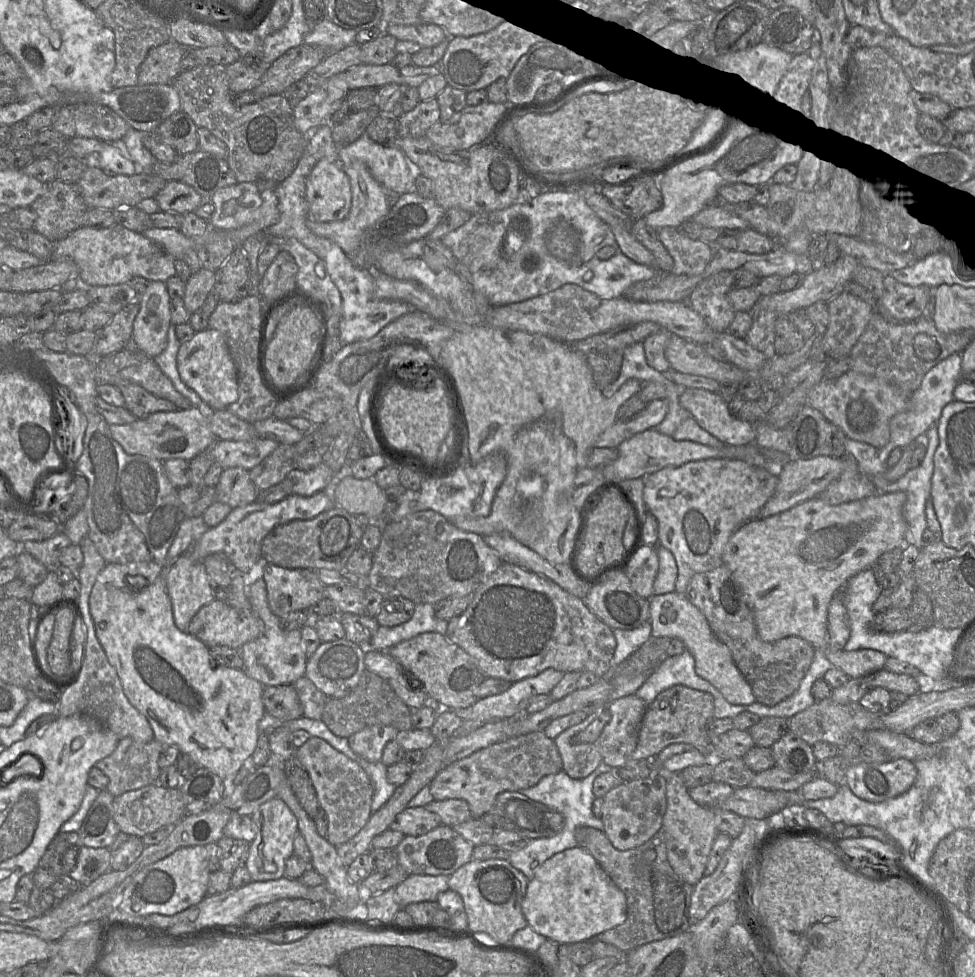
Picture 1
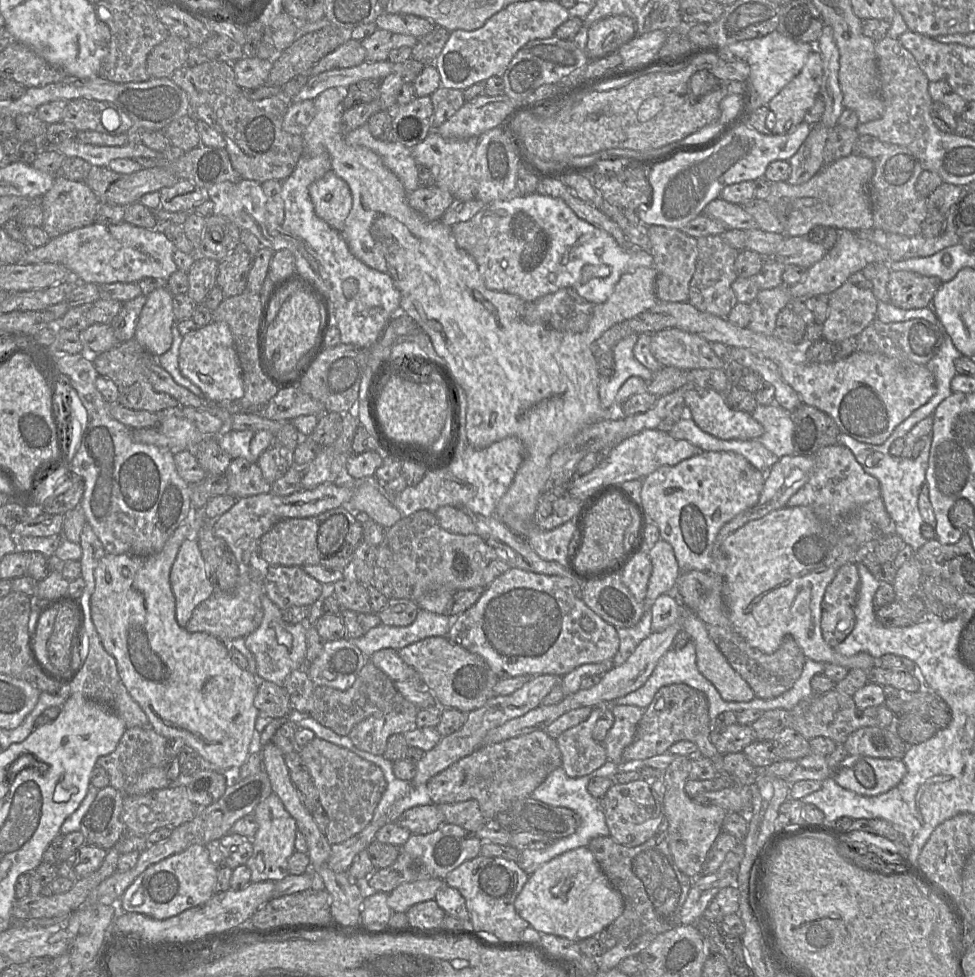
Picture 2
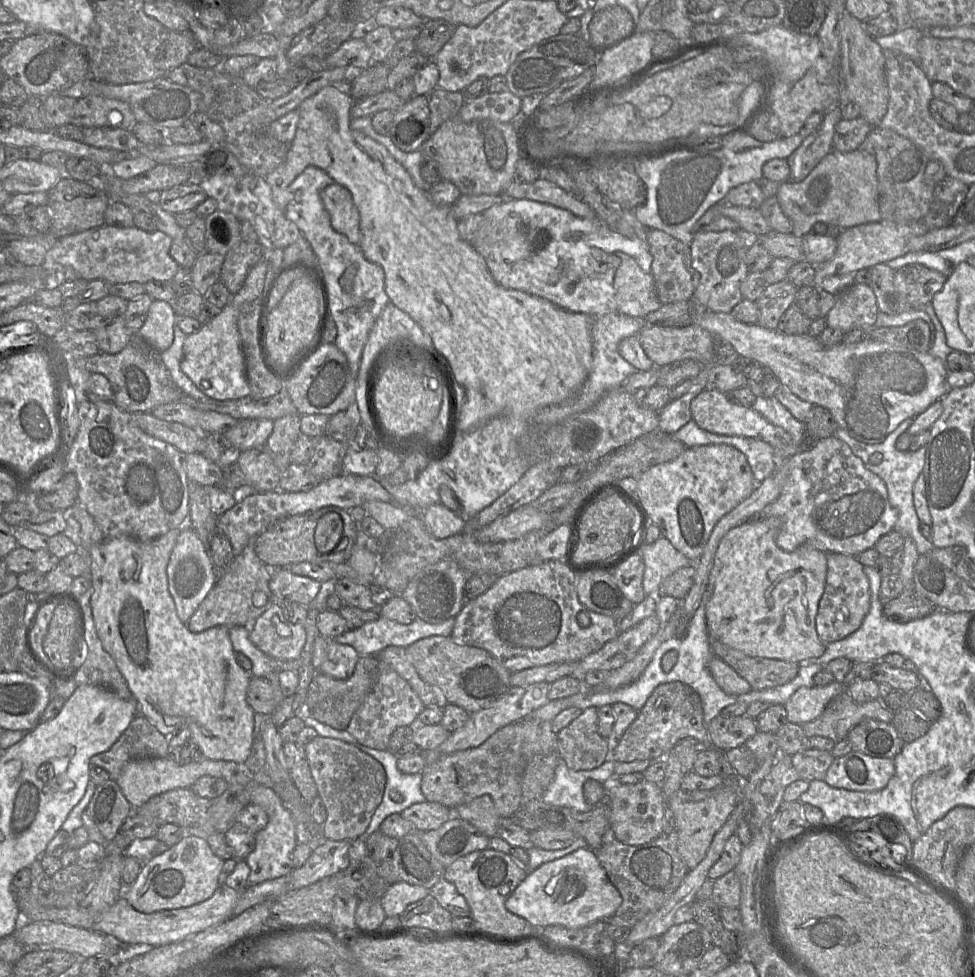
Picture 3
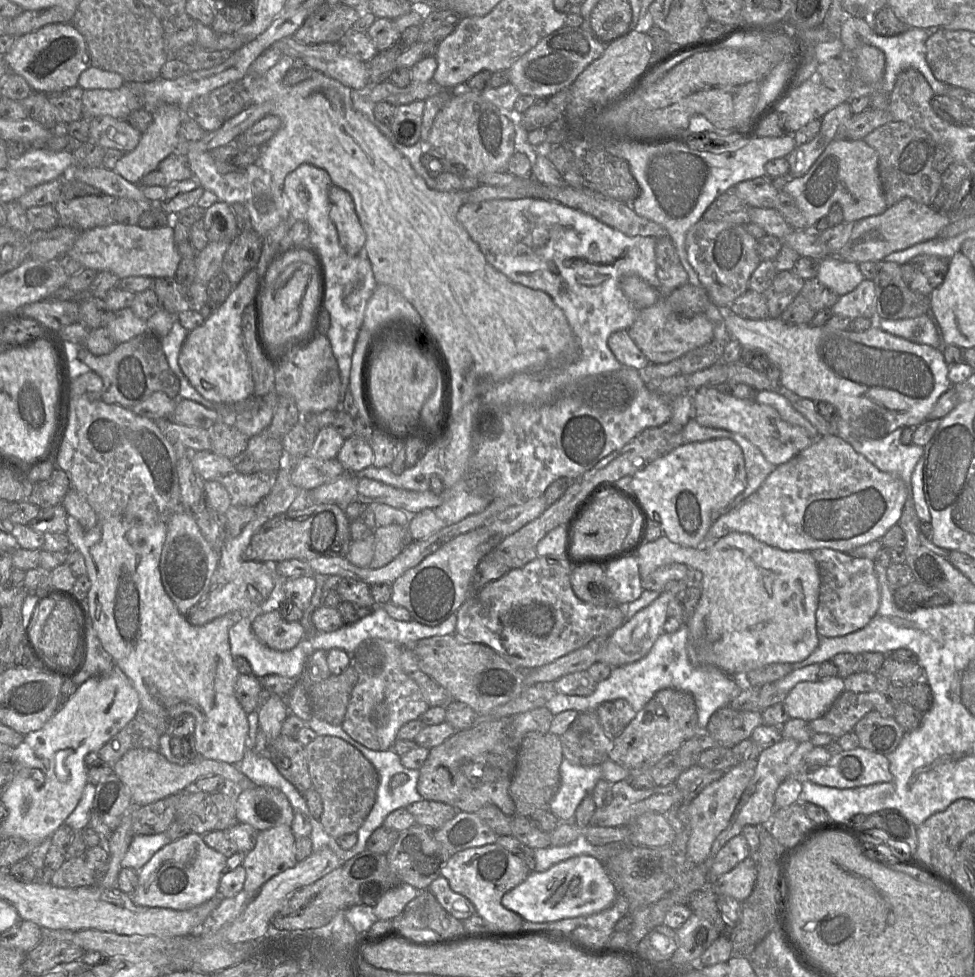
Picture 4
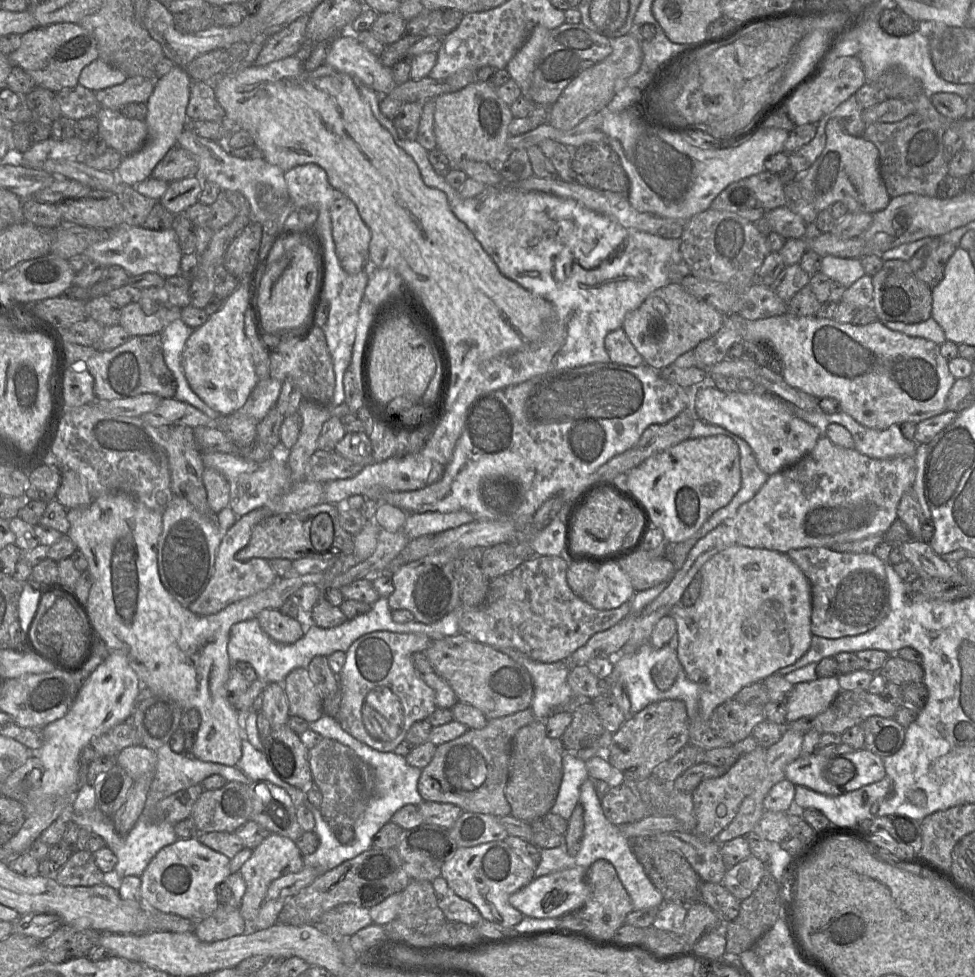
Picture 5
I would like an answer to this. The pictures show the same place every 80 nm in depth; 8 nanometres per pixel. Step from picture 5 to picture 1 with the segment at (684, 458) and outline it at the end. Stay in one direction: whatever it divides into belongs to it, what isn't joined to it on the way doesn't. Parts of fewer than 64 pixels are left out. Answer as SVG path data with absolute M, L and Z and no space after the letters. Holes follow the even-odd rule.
M710 458L700 461L691 461L679 467L666 467L644 478L643 499L649 513L654 515L659 524L659 542L665 548L671 551L678 567L678 576L676 579L675 591L685 594L686 588L696 573L706 572L719 567L723 564L722 552L730 536L744 523L757 517L758 511L773 495L778 478L776 472L768 467L757 467L740 459Z

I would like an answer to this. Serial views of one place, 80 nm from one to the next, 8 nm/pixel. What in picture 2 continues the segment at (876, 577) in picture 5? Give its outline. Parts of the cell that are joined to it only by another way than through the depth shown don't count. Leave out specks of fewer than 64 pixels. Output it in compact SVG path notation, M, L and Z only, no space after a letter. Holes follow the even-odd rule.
M847 563L837 570L833 580L826 588L821 604L821 630L825 642L831 647L840 644L855 627L854 606L859 583L860 577L857 563Z

